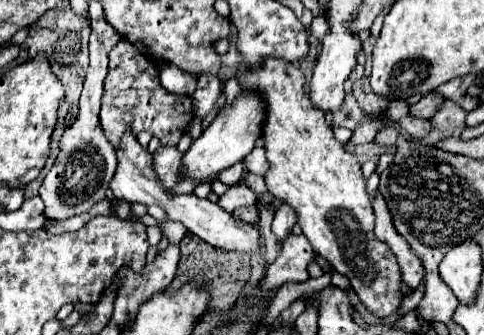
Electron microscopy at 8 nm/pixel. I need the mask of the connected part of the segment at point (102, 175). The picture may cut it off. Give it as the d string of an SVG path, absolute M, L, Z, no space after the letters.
M106 18L92 20L92 34L90 34L90 66L84 78L84 90L80 96L80 112L76 122L64 132L60 140L60 154L46 174L40 186L40 198L44 202L44 216L48 220L66 220L70 216L88 212L96 202L106 198L106 190L110 188L110 180L116 172L116 150L104 138L100 128L98 112L100 112L100 98L104 92L104 78L108 74L108 50L116 46L120 34L108 26Z

